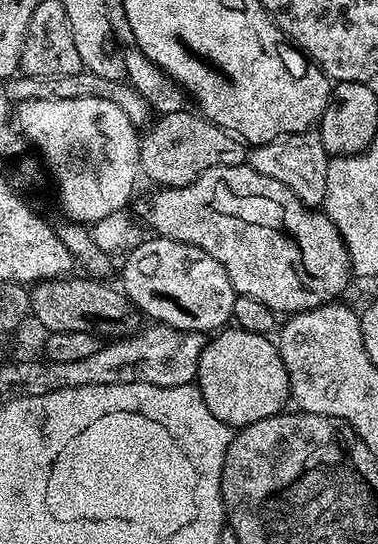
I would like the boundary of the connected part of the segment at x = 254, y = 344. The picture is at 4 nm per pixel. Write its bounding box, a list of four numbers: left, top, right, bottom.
[197,327,291,427]

